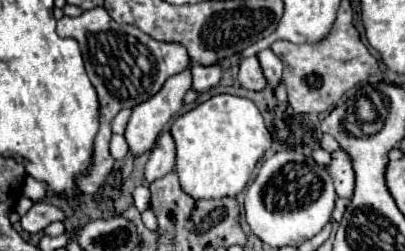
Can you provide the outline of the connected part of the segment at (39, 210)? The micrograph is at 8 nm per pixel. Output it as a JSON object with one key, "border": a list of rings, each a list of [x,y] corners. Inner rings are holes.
{"border":[[[36,202],[26,216],[22,216],[20,224],[26,232],[30,234],[36,234],[36,232],[42,232],[50,222],[56,222],[56,220],[66,220],[66,212],[60,210],[58,206],[54,204],[48,204],[48,202]]]}

